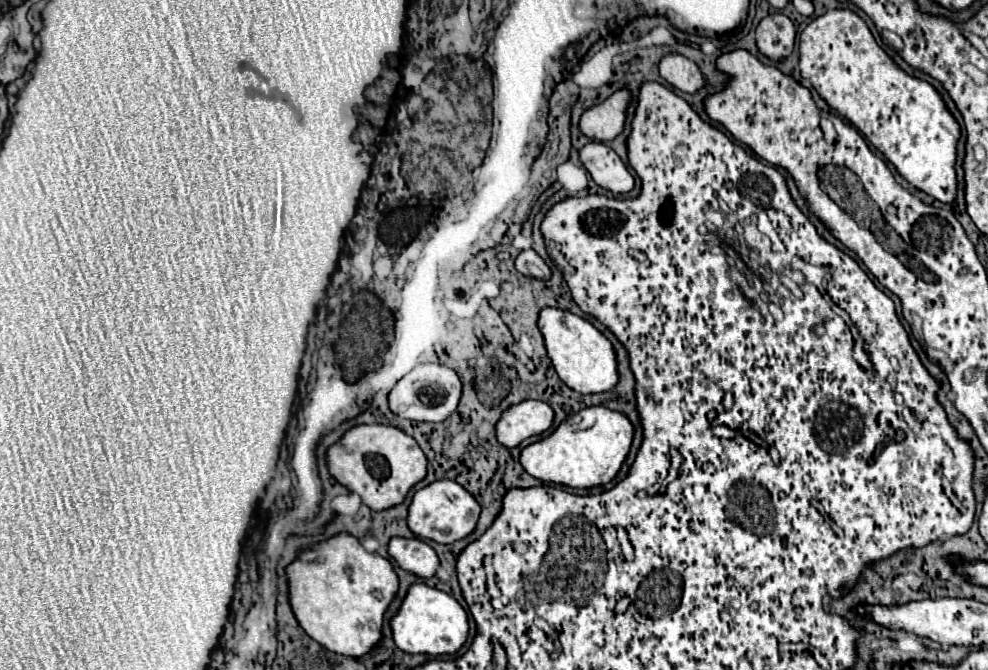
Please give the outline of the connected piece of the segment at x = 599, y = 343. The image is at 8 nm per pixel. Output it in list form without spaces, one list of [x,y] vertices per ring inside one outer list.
[[[542,308],[538,318],[538,328],[544,336],[548,358],[558,374],[558,378],[572,390],[580,394],[596,394],[606,392],[618,382],[616,360],[610,340],[598,332],[588,320],[560,308]]]

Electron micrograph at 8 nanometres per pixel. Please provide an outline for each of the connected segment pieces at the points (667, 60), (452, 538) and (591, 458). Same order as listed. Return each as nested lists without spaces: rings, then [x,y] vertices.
[[[666,54],[658,64],[660,76],[682,92],[696,92],[704,86],[702,74],[694,62],[680,54]]]
[[[434,480],[432,484],[414,492],[412,502],[408,506],[406,522],[414,534],[440,544],[450,544],[468,536],[474,530],[478,516],[480,516],[480,504],[472,498],[470,492],[466,492],[460,484],[452,480]]]
[[[590,406],[568,414],[552,434],[524,446],[520,452],[520,464],[530,476],[542,482],[564,484],[570,488],[592,488],[608,484],[618,474],[630,442],[632,424],[624,414],[602,406]]]

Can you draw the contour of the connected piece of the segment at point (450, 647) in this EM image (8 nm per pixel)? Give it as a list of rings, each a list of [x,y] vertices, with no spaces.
[[[416,582],[408,588],[398,612],[390,618],[390,628],[396,646],[410,654],[454,654],[468,636],[468,616],[454,596]]]

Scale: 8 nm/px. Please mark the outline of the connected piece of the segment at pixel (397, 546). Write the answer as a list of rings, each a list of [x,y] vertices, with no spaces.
[[[392,538],[388,554],[400,564],[402,570],[408,570],[420,578],[434,576],[440,566],[436,552],[420,538]]]

